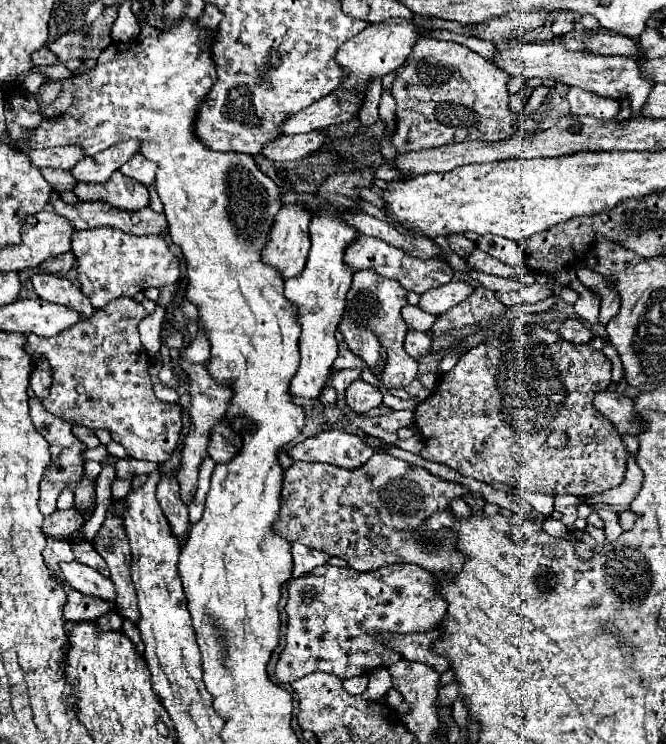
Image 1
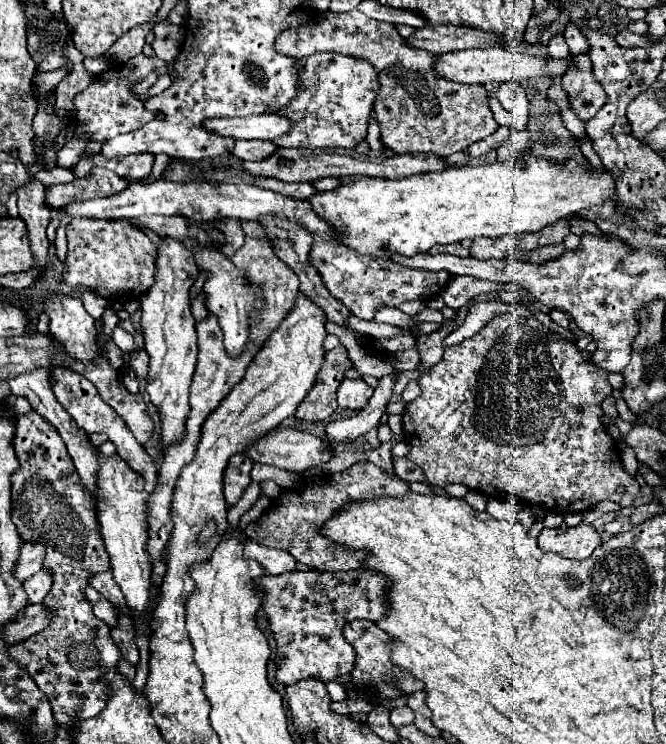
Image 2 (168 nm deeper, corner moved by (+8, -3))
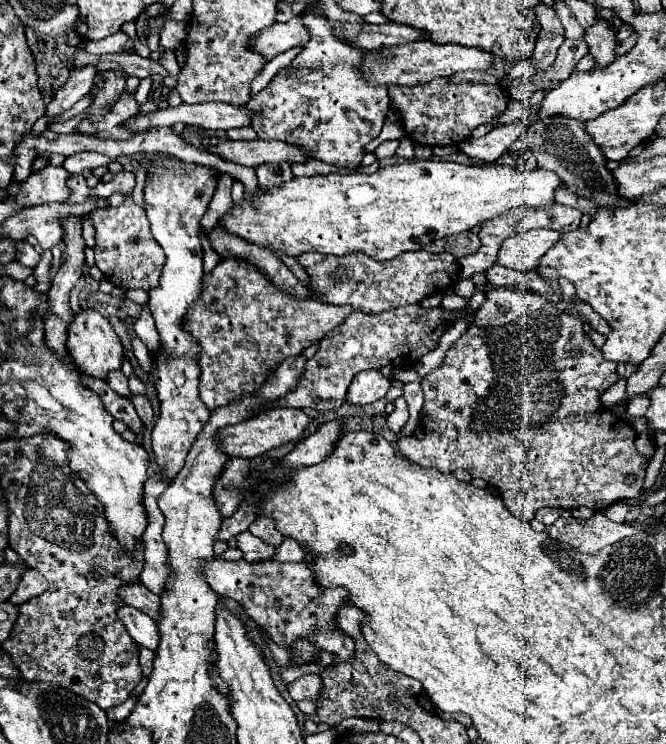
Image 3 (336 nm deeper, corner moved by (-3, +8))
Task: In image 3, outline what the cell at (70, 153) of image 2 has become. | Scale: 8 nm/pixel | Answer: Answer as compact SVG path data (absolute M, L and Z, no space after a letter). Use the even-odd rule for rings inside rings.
M129 76L129 78L127 78L127 84L125 84L125 90L123 90L123 94L121 94L121 98L119 98L119 104L115 104L113 110L103 118L103 122L97 124L99 130L113 128L113 126L121 124L123 120L127 120L127 118L131 118L131 116L135 116L135 114L139 112L139 104L137 104L135 96L131 94L133 90L137 90L137 80Z

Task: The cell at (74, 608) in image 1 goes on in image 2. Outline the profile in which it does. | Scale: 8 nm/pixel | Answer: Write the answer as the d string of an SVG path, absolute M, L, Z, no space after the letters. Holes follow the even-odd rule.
M42 603L40 605L28 605L24 609L24 613L20 617L16 617L14 623L6 625L4 639L8 643L20 643L22 639L28 639L30 635L48 627L48 623L52 623L50 619L54 619L52 615L54 615L54 611L48 611L48 607L44 607Z

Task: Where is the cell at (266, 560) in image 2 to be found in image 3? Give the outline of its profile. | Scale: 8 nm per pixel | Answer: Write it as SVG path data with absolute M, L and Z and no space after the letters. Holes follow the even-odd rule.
M241 532L237 536L237 548L243 552L243 560L257 562L257 560L269 560L275 554L275 548L267 546L263 540L253 536L251 532Z

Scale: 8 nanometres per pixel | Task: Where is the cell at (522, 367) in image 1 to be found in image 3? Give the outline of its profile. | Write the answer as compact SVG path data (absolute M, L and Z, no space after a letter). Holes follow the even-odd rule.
M493 288L487 292L485 302L479 306L479 310L475 312L469 328L465 330L465 334L447 350L445 360L439 368L435 368L433 372L429 372L423 380L421 380L421 388L425 392L425 404L421 410L421 434L415 440L399 440L397 448L399 452L419 464L419 466L427 466L427 468L435 468L443 474L451 474L453 470L467 470L473 478L483 478L487 484L495 486L501 492L503 504L515 512L515 516L531 522L535 518L535 512L541 508L561 508L561 510L575 510L581 506L593 508L593 510L603 510L619 500L627 500L627 498L639 498L639 492L643 490L643 478L645 478L645 468L647 468L647 458L641 456L635 448L635 438L637 432L621 418L615 416L611 410L605 410L601 404L601 394L613 386L621 376L615 372L617 364L611 364L609 360L603 358L601 350L593 346L591 338L583 332L583 322L575 316L569 314L565 310L559 310L555 302L547 300L545 296L533 294L533 292L523 292L523 290L507 290L507 288ZM633 474L635 482L627 484L627 476Z

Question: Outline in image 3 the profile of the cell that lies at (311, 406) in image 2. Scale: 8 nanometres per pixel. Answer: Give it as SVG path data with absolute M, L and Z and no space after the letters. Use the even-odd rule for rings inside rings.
M417 304L375 315L351 312L339 328L333 328L333 332L327 332L327 336L321 338L317 354L307 360L307 372L303 374L303 380L299 380L299 388L289 392L283 400L279 400L279 404L271 404L271 408L313 408L319 412L335 410L345 402L345 392L357 372L379 370L388 364L394 368L413 366L437 346L449 326L467 316L471 316L471 310L451 312L442 307L425 309Z

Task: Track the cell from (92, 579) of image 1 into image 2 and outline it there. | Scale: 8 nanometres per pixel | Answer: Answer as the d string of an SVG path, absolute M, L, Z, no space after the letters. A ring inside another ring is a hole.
M90 585L84 589L84 597L88 599L88 603L92 603L92 605L96 607L96 617L98 617L98 619L102 619L104 623L108 623L110 627L116 625L118 613L116 613L114 605L112 605L108 599L100 599L100 595L96 595L94 587L90 587Z

